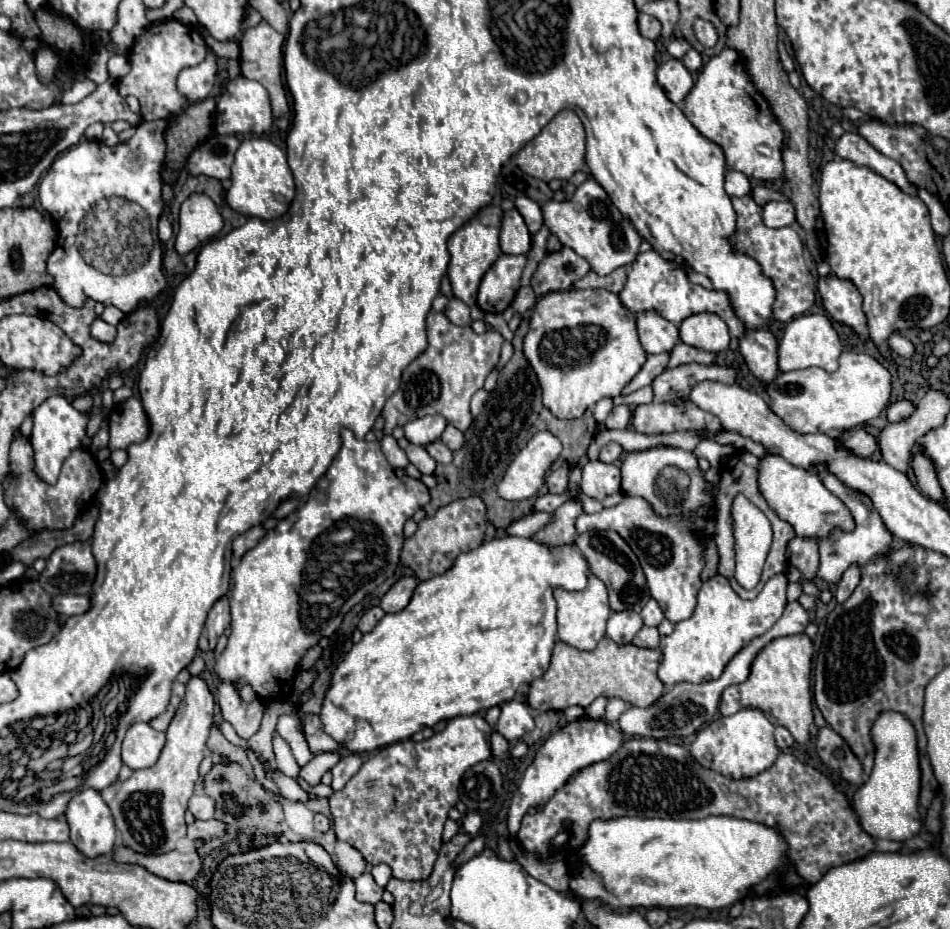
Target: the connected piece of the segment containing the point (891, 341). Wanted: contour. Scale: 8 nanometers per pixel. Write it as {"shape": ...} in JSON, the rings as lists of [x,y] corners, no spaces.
{"shape":[[[890,334],[890,336],[888,336],[888,346],[890,346],[896,354],[900,354],[900,356],[904,356],[904,358],[910,358],[910,356],[914,354],[912,342],[906,340],[906,338],[902,338],[900,334]]]}

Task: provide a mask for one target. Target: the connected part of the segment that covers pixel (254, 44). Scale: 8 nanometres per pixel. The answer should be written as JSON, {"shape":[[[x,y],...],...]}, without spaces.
{"shape":[[[262,20],[258,26],[254,28],[246,28],[242,38],[240,38],[240,70],[242,76],[246,76],[248,80],[256,80],[260,82],[272,100],[272,112],[274,118],[290,118],[290,104],[288,104],[288,96],[282,84],[282,46],[284,46],[284,34],[276,32],[266,20]]]}

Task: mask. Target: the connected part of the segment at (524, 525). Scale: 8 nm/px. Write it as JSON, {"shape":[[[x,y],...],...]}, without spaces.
{"shape":[[[532,512],[516,522],[512,522],[506,530],[506,534],[514,534],[514,536],[534,536],[538,530],[542,530],[544,526],[548,526],[550,522],[554,522],[554,514],[550,512]]]}

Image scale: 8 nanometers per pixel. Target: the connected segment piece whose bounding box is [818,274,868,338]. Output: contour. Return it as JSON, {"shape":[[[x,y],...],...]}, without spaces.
{"shape":[[[836,274],[822,276],[818,280],[818,292],[832,320],[852,326],[862,338],[868,336],[866,316],[862,312],[862,296],[850,280],[842,280]]]}

